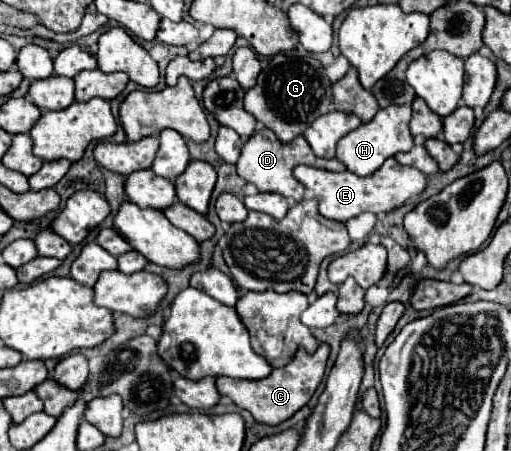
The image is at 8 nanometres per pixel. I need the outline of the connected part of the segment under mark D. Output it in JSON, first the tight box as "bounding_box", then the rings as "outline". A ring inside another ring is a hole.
{"bounding_box":[237,128,345,202],"outline":[[[263,128],[243,144],[243,150],[241,150],[241,156],[237,162],[237,174],[243,180],[255,184],[259,188],[259,192],[275,192],[275,194],[281,194],[285,198],[293,198],[293,202],[301,202],[305,188],[293,176],[293,168],[299,164],[307,164],[307,166],[315,166],[315,168],[327,168],[327,170],[345,170],[345,164],[339,162],[337,158],[317,158],[303,136],[283,144],[269,128]]]}

